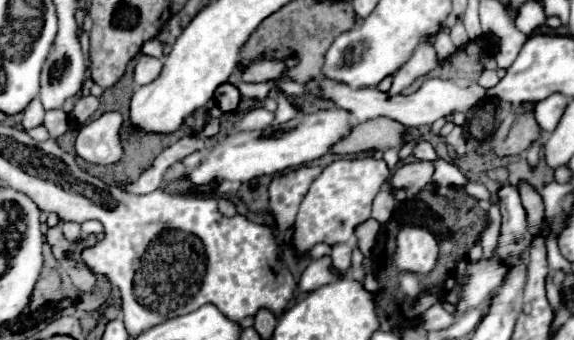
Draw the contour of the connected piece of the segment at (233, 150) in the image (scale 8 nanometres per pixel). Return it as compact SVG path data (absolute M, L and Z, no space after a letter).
M341 107L333 109L319 109L315 113L299 113L295 119L267 127L261 131L243 131L235 133L231 137L225 137L219 141L209 155L201 161L199 167L195 167L189 173L189 179L193 185L211 185L219 179L229 181L251 181L261 175L273 175L279 171L285 171L289 167L297 167L303 163L309 163L313 159L323 157L329 153L329 149L339 143L339 139L345 139L351 131L351 111L343 111Z

